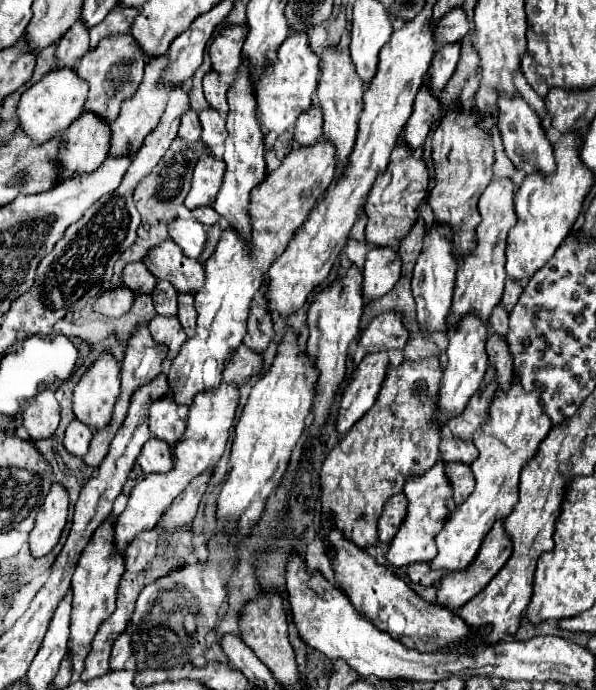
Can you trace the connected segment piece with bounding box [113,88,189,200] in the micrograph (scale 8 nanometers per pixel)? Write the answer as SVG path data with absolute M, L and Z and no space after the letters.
M173 88L171 96L169 96L169 104L167 104L167 108L165 108L159 124L145 138L143 148L133 156L131 166L127 168L127 172L125 172L119 188L113 192L113 196L125 198L125 200L129 200L133 196L135 188L141 184L141 180L145 176L151 174L151 170L157 166L157 162L163 158L163 154L167 152L169 144L177 136L179 118L183 114L183 110L187 110L187 108L189 108L187 90Z

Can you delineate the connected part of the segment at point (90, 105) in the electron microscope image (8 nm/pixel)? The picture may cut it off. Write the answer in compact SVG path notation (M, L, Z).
M129 34L103 38L103 42L99 42L95 50L89 50L75 66L77 76L89 82L89 96L85 100L83 110L93 112L105 124L115 122L115 118L119 116L121 104L127 98L133 98L135 90L139 88L139 82L143 78L143 68L145 68L145 56L141 54L139 46L135 46L135 40Z

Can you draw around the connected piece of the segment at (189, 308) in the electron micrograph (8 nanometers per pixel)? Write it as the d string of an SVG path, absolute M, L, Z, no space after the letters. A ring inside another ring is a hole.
M179 292L177 300L179 300L179 310L177 310L177 318L185 330L185 334L191 338L191 334L195 334L195 308L193 308L193 296L195 292Z

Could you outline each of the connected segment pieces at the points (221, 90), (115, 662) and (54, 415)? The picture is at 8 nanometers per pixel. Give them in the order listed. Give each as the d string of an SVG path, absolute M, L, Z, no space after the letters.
M211 70L211 74L207 74L203 78L203 92L205 92L205 98L207 98L209 106L215 108L225 118L227 110L229 110L227 108L227 84L221 82L221 78L215 70Z
M123 632L123 634L115 640L115 644L113 644L113 650L111 650L111 668L113 668L113 670L121 670L131 656L133 656L131 636L129 636L127 632Z
M43 390L35 400L23 410L23 426L31 440L49 438L59 424L59 402L51 390Z

